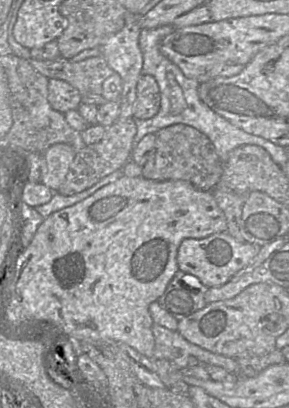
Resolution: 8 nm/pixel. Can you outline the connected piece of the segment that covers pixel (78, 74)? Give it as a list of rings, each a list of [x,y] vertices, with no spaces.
[[[61,56],[55,60],[28,60],[30,65],[48,79],[60,79],[75,87],[83,97],[102,94],[102,84],[115,72],[103,56],[70,62]]]

